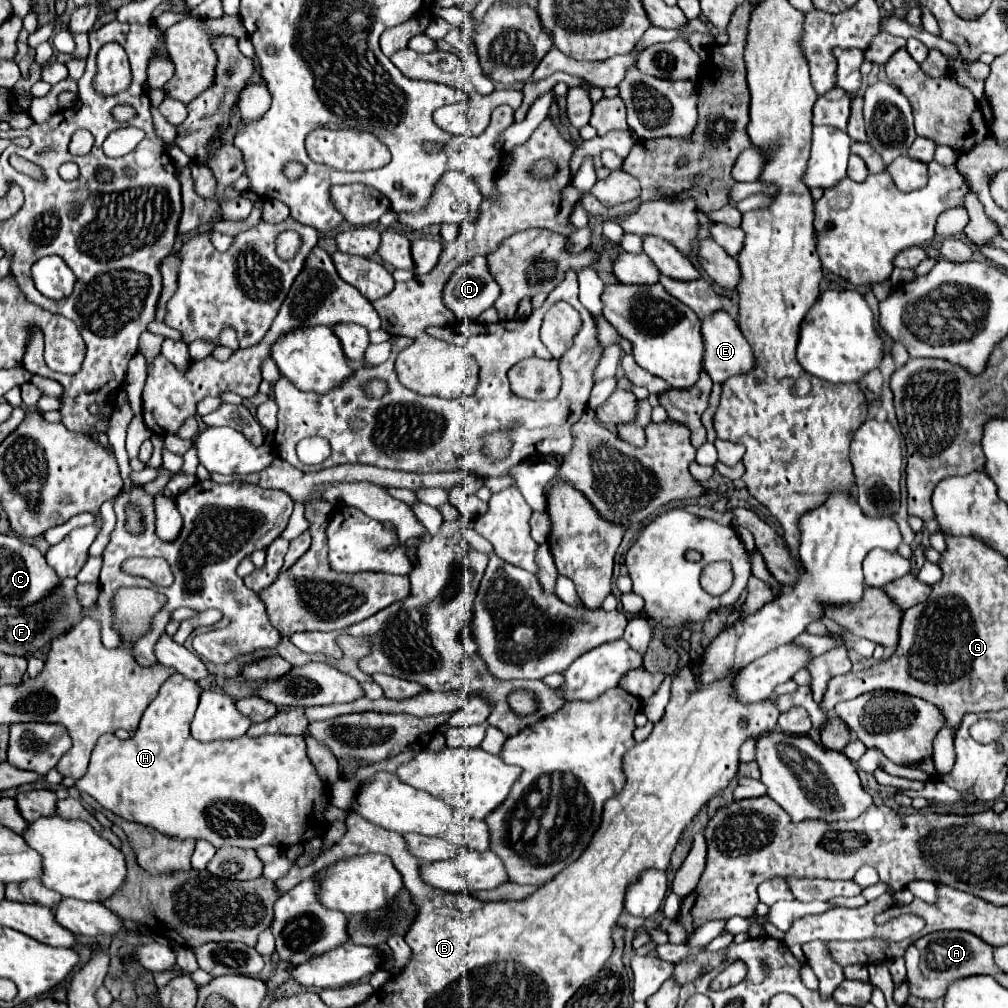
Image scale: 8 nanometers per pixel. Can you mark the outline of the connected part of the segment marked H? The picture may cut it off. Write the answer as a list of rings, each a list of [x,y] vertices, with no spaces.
[[[180,673],[170,675],[162,687],[158,689],[156,699],[148,705],[148,709],[142,715],[142,721],[138,725],[138,729],[134,731],[134,735],[126,741],[122,739],[112,739],[112,735],[104,735],[100,737],[96,749],[92,751],[92,759],[90,759],[90,767],[86,771],[86,775],[80,779],[80,791],[88,793],[90,797],[94,797],[104,809],[112,811],[114,815],[132,821],[132,823],[140,823],[146,827],[152,827],[168,837],[174,839],[206,839],[210,841],[214,847],[222,847],[222,845],[234,845],[234,847],[244,847],[244,849],[258,849],[260,845],[290,845],[290,843],[302,843],[306,839],[306,831],[308,831],[308,823],[310,817],[316,817],[324,813],[326,805],[328,805],[328,795],[326,795],[326,787],[316,771],[316,767],[312,765],[312,761],[306,755],[306,743],[302,737],[294,737],[294,735],[262,735],[262,737],[238,737],[238,739],[220,739],[220,741],[210,741],[210,743],[200,743],[190,735],[190,721],[192,721],[197,705],[198,697],[200,697],[200,685],[182,677]]]

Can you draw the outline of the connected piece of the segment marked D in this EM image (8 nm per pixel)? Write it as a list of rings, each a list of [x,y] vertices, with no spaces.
[[[472,257],[458,267],[444,285],[444,305],[460,319],[478,319],[498,299],[500,287],[492,279],[484,257]]]

